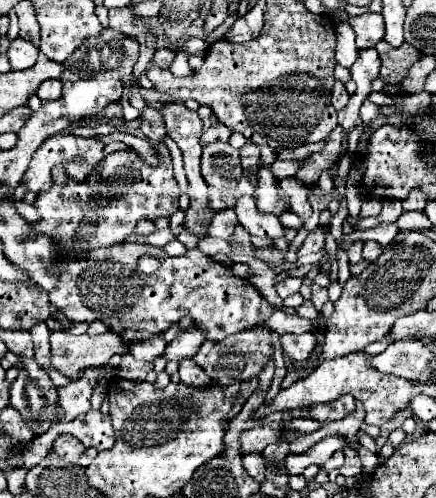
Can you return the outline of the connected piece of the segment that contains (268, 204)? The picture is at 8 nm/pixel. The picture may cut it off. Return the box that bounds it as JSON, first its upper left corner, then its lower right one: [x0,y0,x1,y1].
[255,168,287,216]

